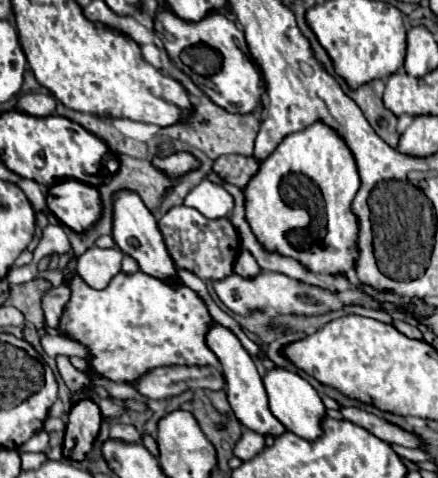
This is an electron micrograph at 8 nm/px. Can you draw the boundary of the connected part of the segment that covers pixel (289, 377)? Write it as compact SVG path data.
M274 368L264 376L264 388L270 398L270 410L272 414L296 436L304 440L316 440L320 438L320 420L326 416L326 408L322 400L318 398L318 392L296 372L288 372L282 368Z

